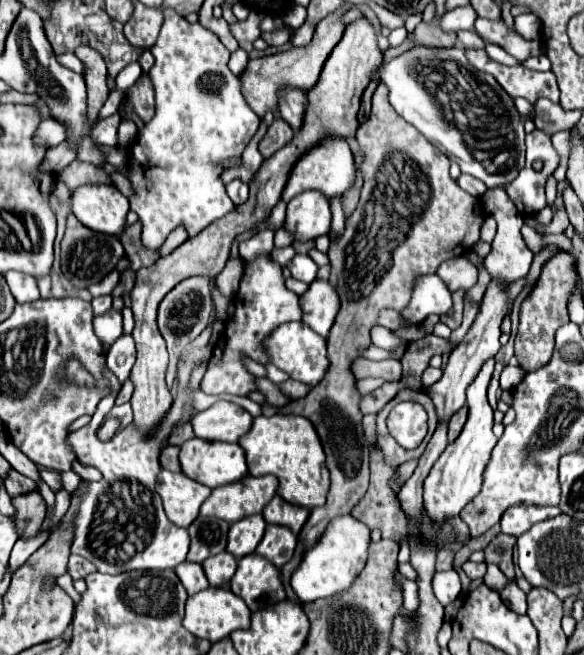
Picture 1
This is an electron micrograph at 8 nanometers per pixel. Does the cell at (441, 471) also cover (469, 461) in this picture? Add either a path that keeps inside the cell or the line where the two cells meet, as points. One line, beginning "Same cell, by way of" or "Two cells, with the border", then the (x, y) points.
Same cell, by way of (455, 469)

